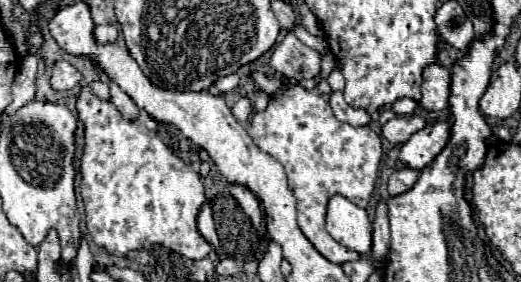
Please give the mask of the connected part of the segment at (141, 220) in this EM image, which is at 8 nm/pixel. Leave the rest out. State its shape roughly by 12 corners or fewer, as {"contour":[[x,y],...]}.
{"contour":[[84,84],[80,196],[112,256],[202,260],[199,173]]}

